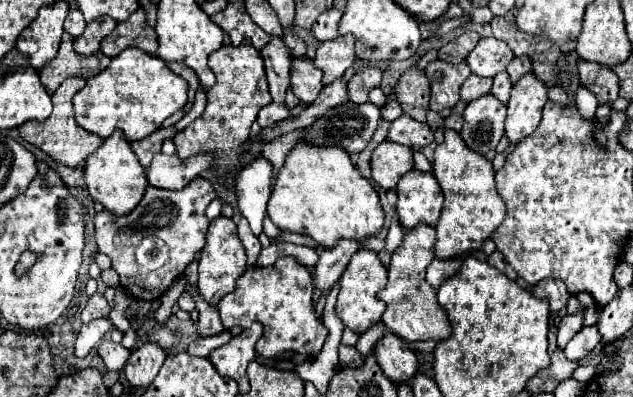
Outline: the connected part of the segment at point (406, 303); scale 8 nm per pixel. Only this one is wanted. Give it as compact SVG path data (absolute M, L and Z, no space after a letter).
M419 224L405 232L401 246L393 252L389 264L389 280L387 286L379 292L379 300L387 304L383 312L383 322L389 332L395 336L415 342L415 340L443 340L451 336L451 324L447 320L447 312L437 304L437 290L431 288L425 280L425 270L433 262L435 246L435 230L429 224Z

